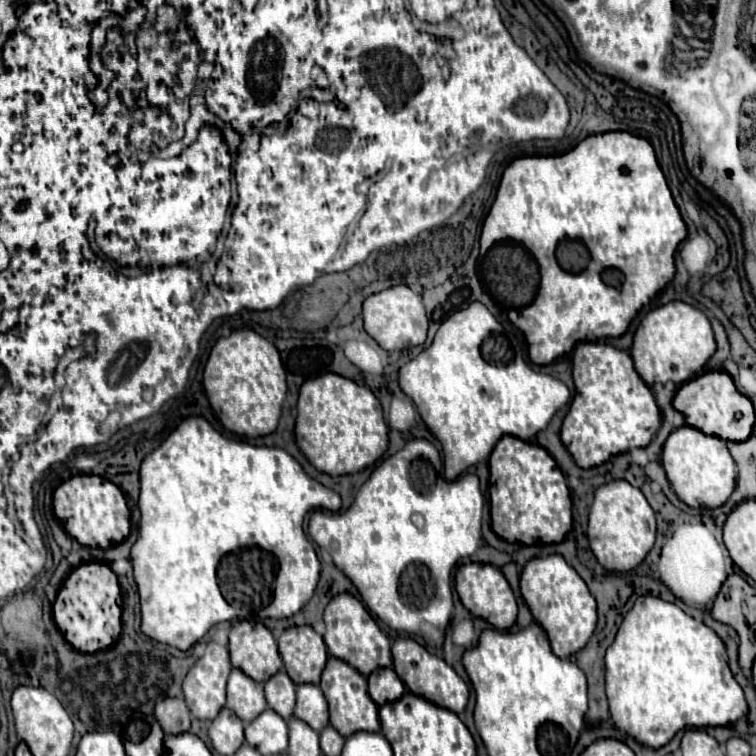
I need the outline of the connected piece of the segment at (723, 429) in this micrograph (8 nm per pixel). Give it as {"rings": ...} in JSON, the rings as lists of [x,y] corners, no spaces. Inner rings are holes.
{"rings":[[[709,370],[681,384],[681,388],[675,392],[673,408],[685,414],[685,424],[701,430],[703,434],[711,434],[711,436],[731,440],[731,442],[743,442],[745,438],[749,438],[753,430],[753,422],[755,422],[751,400],[737,392],[727,372],[719,372],[719,370]]]}

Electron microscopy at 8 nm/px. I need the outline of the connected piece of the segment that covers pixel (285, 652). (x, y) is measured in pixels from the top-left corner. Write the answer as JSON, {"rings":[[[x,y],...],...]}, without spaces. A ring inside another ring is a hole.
{"rings":[[[291,626],[277,642],[289,678],[295,684],[319,684],[319,676],[327,662],[323,638],[311,626]]]}

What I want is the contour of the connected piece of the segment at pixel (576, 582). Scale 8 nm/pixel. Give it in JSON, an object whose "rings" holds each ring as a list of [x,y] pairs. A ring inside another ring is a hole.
{"rings":[[[551,554],[547,558],[531,558],[521,572],[521,596],[527,602],[533,618],[547,632],[551,648],[559,658],[567,658],[581,650],[591,638],[597,624],[595,598],[563,556]]]}

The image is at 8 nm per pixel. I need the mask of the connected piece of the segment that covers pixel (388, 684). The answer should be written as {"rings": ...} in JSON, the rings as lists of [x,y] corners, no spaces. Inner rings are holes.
{"rings":[[[381,668],[367,676],[369,680],[369,696],[383,706],[385,702],[395,702],[405,692],[405,684],[397,678],[393,668]]]}

